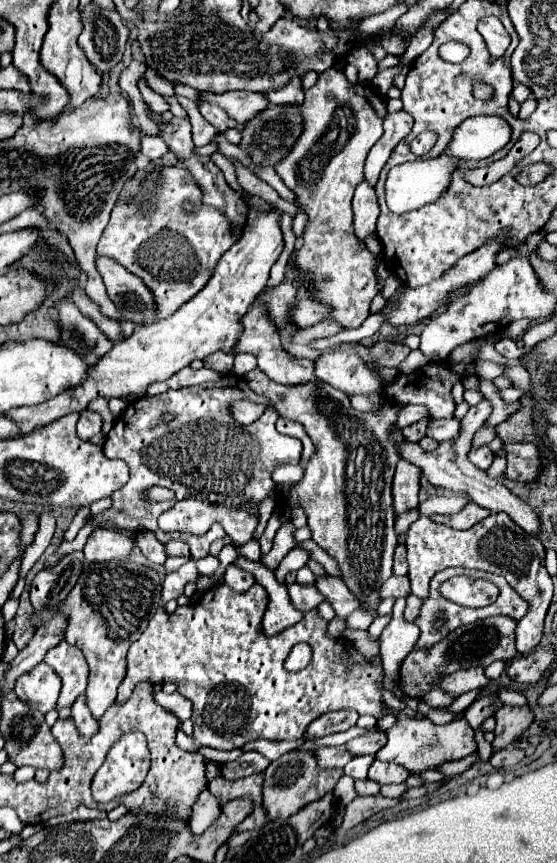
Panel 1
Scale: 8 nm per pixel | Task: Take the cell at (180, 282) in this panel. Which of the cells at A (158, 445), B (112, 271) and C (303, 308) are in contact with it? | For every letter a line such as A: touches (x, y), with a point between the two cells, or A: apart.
A: apart
B: touches (136, 277)
C: apart

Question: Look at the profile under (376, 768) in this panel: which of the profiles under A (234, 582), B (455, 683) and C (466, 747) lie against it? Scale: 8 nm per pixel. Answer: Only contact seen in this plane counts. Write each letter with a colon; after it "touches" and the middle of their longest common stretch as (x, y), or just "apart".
A: apart
B: apart
C: touches (394, 763)

